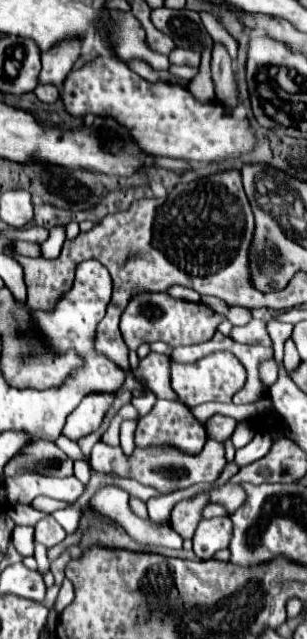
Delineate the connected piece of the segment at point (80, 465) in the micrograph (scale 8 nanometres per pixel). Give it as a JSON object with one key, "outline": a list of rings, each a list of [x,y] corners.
{"outline":[[[85,459],[75,461],[75,477],[77,477],[79,481],[83,481],[83,483],[87,483],[87,481],[91,479],[91,467],[87,465]]]}

